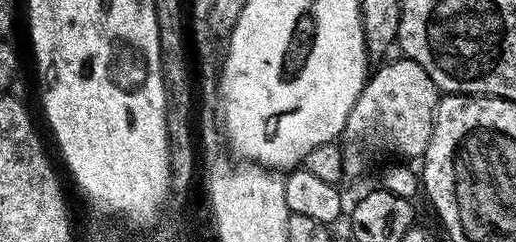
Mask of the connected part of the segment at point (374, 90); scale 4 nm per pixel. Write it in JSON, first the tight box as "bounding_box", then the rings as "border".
{"bounding_box":[340,56,440,179],"border":[[[398,56],[395,62],[386,62],[378,71],[367,77],[356,104],[352,104],[352,112],[348,112],[346,126],[340,135],[340,151],[342,153],[342,173],[347,179],[358,178],[374,162],[374,154],[395,154],[395,159],[421,159],[422,153],[428,148],[428,140],[432,136],[434,109],[438,106],[440,94],[434,81],[427,76],[424,68],[412,59]]]}

